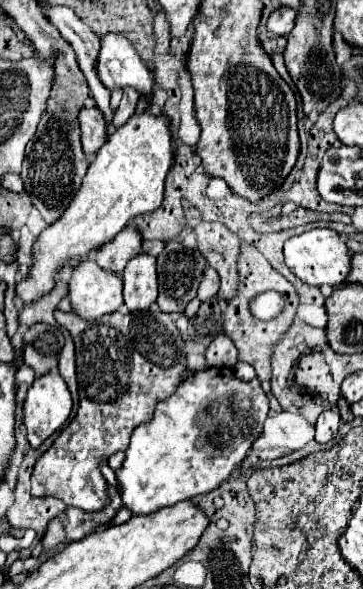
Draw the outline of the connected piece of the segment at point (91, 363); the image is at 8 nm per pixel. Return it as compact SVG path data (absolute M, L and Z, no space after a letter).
M55 311L55 321L65 327L75 343L77 353L77 381L79 381L79 411L75 419L61 431L49 451L45 451L35 463L31 475L31 495L33 497L57 497L69 507L79 507L83 511L103 509L107 499L107 481L99 473L97 465L103 457L109 457L117 451L127 451L131 441L131 431L139 423L151 421L157 401L167 399L181 383L185 371L185 343L177 327L169 321L167 313L121 313L103 315L95 321L81 321L77 315Z

